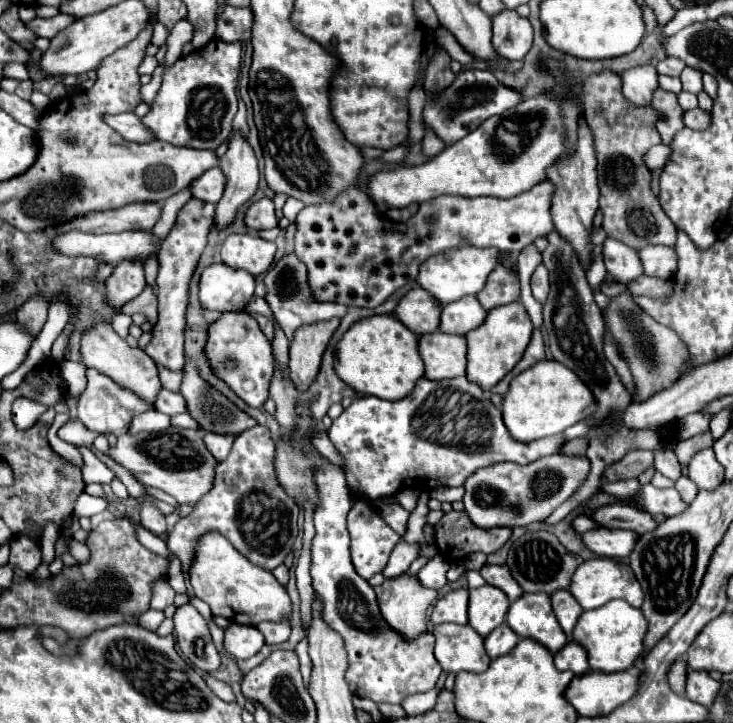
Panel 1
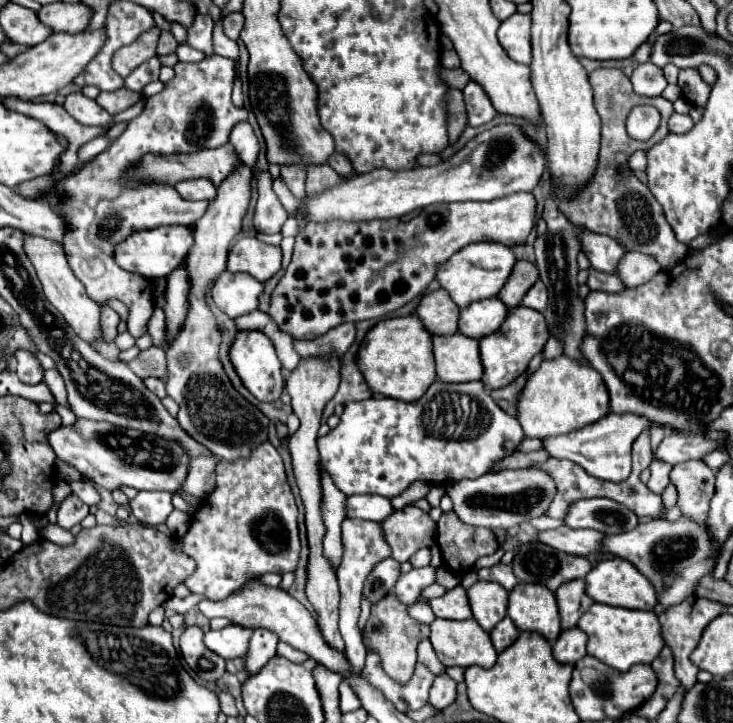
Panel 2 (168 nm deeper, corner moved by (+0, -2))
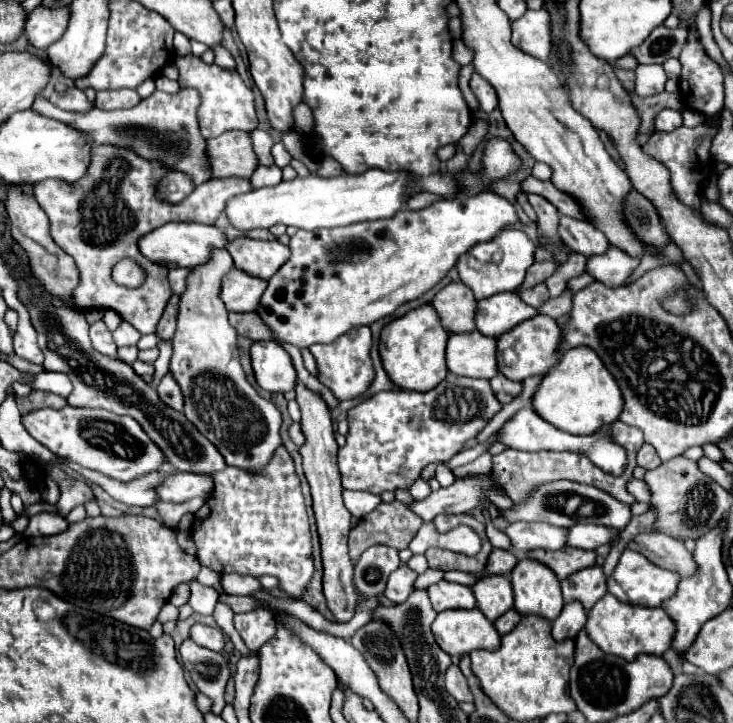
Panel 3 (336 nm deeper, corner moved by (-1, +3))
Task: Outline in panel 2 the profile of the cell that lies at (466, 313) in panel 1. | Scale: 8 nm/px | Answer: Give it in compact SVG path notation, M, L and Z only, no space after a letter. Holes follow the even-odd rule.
M497 298L485 302L473 302L459 312L459 332L469 338L481 338L493 334L507 316L507 308Z

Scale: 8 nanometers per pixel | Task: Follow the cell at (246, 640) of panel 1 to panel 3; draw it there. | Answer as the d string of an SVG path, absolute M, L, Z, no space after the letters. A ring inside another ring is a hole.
M196 623L190 627L190 639L212 651L224 649L224 633L218 627L208 627L208 625Z

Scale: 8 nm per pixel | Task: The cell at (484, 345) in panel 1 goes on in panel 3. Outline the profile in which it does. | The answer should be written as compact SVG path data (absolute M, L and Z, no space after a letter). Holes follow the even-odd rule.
M536 315L534 319L528 319L498 337L498 369L510 381L524 381L532 375L546 375L560 359L560 341L562 329L558 327L556 319Z

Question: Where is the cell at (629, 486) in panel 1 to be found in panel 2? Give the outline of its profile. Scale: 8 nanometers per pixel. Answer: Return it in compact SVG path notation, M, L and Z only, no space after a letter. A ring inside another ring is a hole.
M609 412L603 418L599 418L597 422L581 428L581 430L573 430L565 436L555 436L555 438L545 438L545 450L553 456L553 458L567 458L575 464L579 464L587 474L597 476L601 480L609 480L609 482L623 482L625 478L629 478L631 474L631 446L637 440L637 436L641 432L647 432L653 426L653 422L649 422L649 418L639 418L635 414L615 414Z

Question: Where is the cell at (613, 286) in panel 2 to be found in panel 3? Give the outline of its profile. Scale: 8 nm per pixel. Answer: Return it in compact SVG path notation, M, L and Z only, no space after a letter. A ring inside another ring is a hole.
M582 273L582 275L578 275L578 277L572 277L568 283L566 283L566 289L574 295L574 293L578 293L580 289L584 289L586 285L590 285L594 279L588 275L588 273Z

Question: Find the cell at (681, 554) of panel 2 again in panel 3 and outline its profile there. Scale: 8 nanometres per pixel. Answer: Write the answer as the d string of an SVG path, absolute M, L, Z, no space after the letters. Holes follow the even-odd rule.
M574 525L566 533L566 545L578 549L596 549L608 545L614 539L616 529L606 529L602 525Z

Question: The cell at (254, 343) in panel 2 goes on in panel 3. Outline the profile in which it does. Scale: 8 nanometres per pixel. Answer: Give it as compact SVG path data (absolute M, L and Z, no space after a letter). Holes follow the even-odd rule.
M256 341L250 349L256 381L270 393L286 393L298 383L290 355L276 341Z

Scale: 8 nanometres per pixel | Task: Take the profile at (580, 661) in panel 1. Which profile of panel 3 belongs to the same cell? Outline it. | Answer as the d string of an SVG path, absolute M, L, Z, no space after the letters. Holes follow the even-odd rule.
M572 601L572 603L566 603L562 613L554 619L552 623L552 637L556 641L562 641L562 639L574 639L576 633L586 625L586 609L580 601Z

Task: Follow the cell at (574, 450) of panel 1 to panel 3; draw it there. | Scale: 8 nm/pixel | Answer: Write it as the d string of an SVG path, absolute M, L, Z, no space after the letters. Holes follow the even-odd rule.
M484 453L484 455L480 455L476 461L464 465L464 467L458 467L458 469L454 469L452 473L454 473L454 477L464 477L464 475L486 475L486 473L490 473L490 467L492 467L492 455Z

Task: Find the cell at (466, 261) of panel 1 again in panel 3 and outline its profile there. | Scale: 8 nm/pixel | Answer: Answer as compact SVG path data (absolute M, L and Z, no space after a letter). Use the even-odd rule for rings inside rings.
M504 229L492 241L478 243L470 253L462 255L462 259L458 261L458 269L464 267L460 271L460 277L474 291L478 301L502 291L518 291L526 277L528 267L534 263L534 251L536 243L526 233L518 229Z

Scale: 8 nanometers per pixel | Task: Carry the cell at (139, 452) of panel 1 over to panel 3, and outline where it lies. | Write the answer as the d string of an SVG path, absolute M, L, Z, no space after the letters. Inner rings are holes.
M66 405L62 409L44 407L22 415L22 425L54 455L66 457L74 463L80 463L82 467L96 469L120 481L138 479L142 475L158 471L164 461L164 453L158 449L158 445L154 445L154 441L150 441L138 421L134 421L132 417L110 413L106 409L86 409L72 405Z

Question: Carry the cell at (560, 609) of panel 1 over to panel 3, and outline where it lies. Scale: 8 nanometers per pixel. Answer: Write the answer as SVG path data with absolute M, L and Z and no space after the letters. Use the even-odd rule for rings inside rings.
M586 567L568 579L562 581L562 593L564 601L580 601L586 609L592 609L594 603L606 595L606 577L602 573L602 567Z

